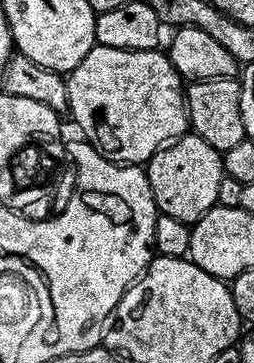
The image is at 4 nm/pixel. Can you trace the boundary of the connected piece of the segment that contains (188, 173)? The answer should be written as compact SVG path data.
M192 134L180 136L172 144L165 145L144 165L145 177L149 180L153 201L162 216L179 218L179 222L192 225L207 210L217 207L219 182L225 177L225 162L222 153L216 152L203 138Z

